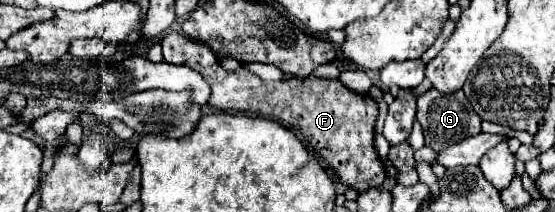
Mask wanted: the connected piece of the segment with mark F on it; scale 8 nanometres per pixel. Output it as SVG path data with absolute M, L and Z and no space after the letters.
M170 31L160 39L164 61L174 65L186 65L198 71L204 81L208 81L212 95L208 99L210 107L220 111L248 113L260 117L272 117L284 127L300 133L306 143L318 153L338 175L340 183L356 189L358 193L380 187L386 179L386 167L378 153L374 151L374 125L378 119L378 103L368 93L356 93L342 85L338 79L284 79L266 83L246 69L224 71L218 57L204 45L184 33Z

